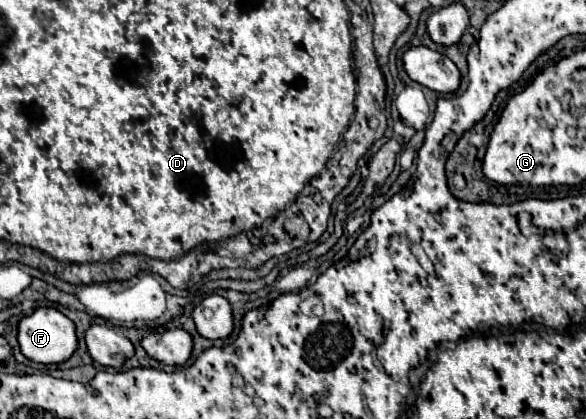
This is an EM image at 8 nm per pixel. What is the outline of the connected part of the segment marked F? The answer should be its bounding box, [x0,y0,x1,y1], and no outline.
[18,308,78,364]

